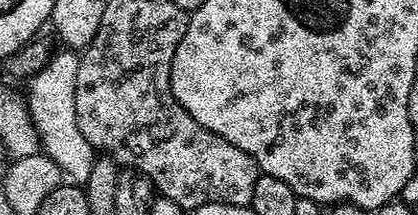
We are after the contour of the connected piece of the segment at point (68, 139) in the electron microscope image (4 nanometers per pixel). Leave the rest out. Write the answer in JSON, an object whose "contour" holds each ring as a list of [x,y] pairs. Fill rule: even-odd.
{"contour":[[[74,50],[61,51],[55,51],[50,61],[35,76],[29,77],[30,115],[38,128],[41,151],[51,156],[71,181],[85,182],[88,174],[92,174],[96,153],[88,138],[80,132],[76,120],[76,72],[80,56]]]}

